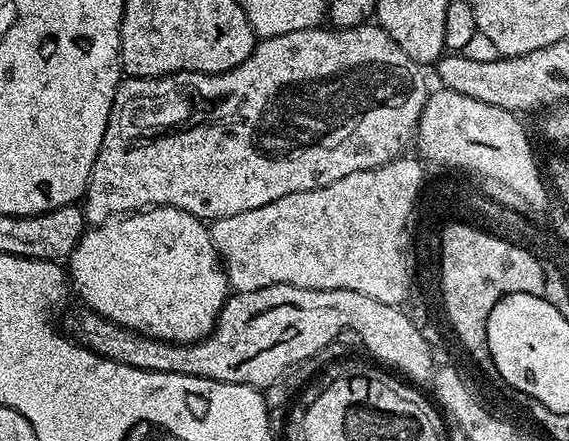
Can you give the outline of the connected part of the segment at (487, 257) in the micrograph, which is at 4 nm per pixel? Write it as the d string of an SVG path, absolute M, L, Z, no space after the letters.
M452 227L446 237L446 295L448 311L455 328L464 334L464 342L470 351L484 363L487 371L494 374L497 365L489 353L487 326L493 305L507 295L529 293L539 295L539 275L535 275L535 263L540 256L534 250L520 247L501 239L489 239L479 235L480 227Z

